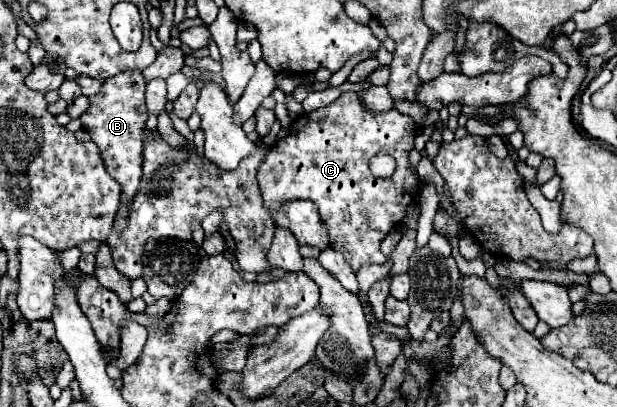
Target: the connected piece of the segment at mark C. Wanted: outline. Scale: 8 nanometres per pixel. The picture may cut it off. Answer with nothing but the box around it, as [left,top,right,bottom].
[258,92,420,270]

